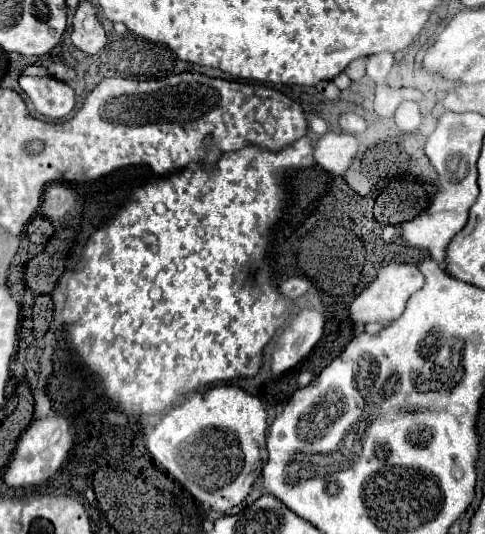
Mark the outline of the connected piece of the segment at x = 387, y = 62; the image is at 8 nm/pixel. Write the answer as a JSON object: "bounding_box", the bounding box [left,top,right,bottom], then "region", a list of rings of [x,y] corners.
{"bounding_box":[366,52,394,84],"region":[[[382,52],[382,54],[374,54],[370,56],[368,60],[368,66],[366,66],[366,74],[376,82],[376,84],[384,84],[386,82],[386,76],[390,74],[394,66],[394,56],[388,54],[388,52]]]}

